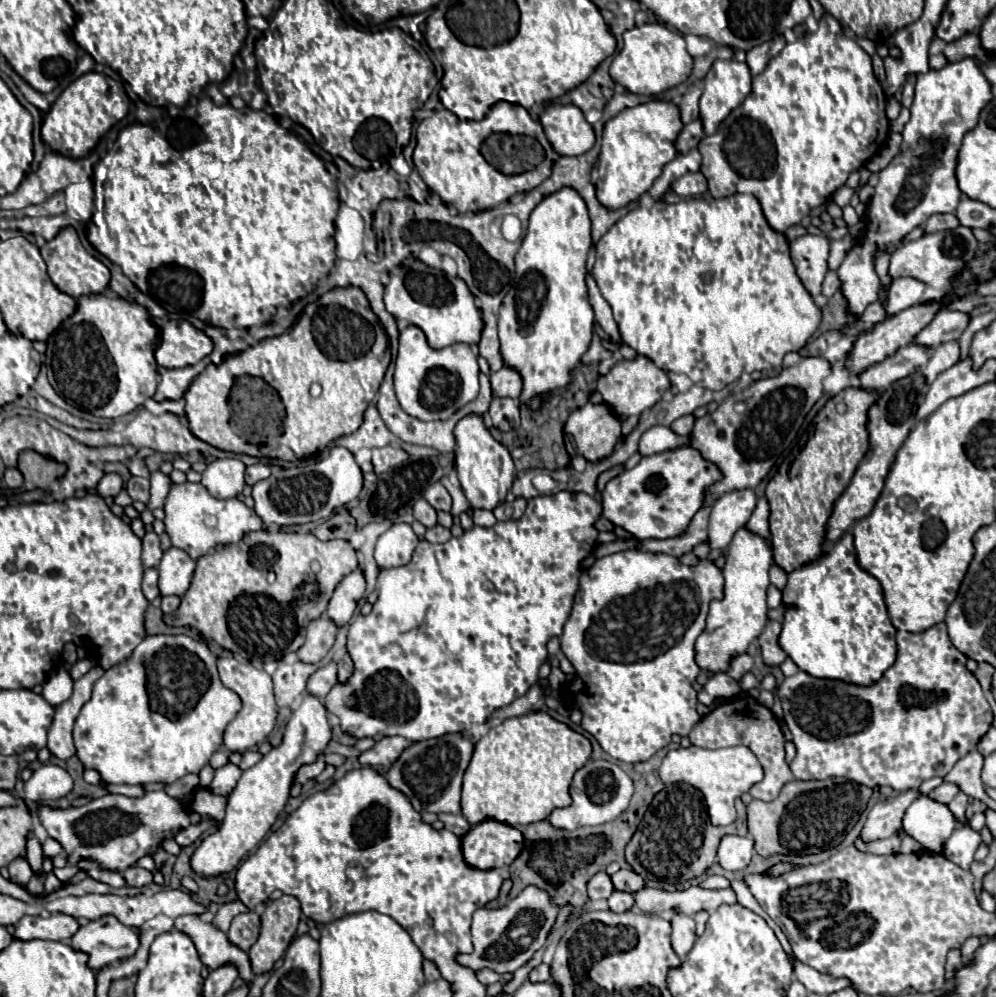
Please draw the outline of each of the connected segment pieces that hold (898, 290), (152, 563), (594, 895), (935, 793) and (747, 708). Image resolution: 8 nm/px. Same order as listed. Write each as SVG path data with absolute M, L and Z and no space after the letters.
M912 277L894 279L888 289L888 301L884 307L886 313L894 315L894 313L900 313L902 309L908 309L908 307L920 303L924 289L926 289L926 285L920 283L918 279L912 279Z
M146 533L144 535L144 549L142 549L142 563L144 567L156 567L162 559L162 549L160 549L160 539L158 535Z
M606 871L596 873L590 881L588 881L588 897L590 899L608 899L610 893L614 891L612 887L612 879Z
M942 783L940 787L932 789L932 791L928 793L928 797L934 799L934 801L938 801L938 803L948 805L948 803L954 799L954 795L956 795L958 791L960 791L960 789L958 789L954 783Z
M738 697L732 699L728 703L722 703L720 707L716 707L712 713L708 713L706 717L702 717L696 727L690 731L690 741L692 745L698 747L706 747L706 749L718 749L718 747L732 747L732 745L746 745L760 761L762 769L764 769L764 779L756 785L752 785L750 795L754 799L760 801L772 801L778 797L780 789L794 779L786 759L784 759L784 735L782 729L776 721L776 717L772 715L770 709L766 709L764 705L760 705L756 699L752 697Z

